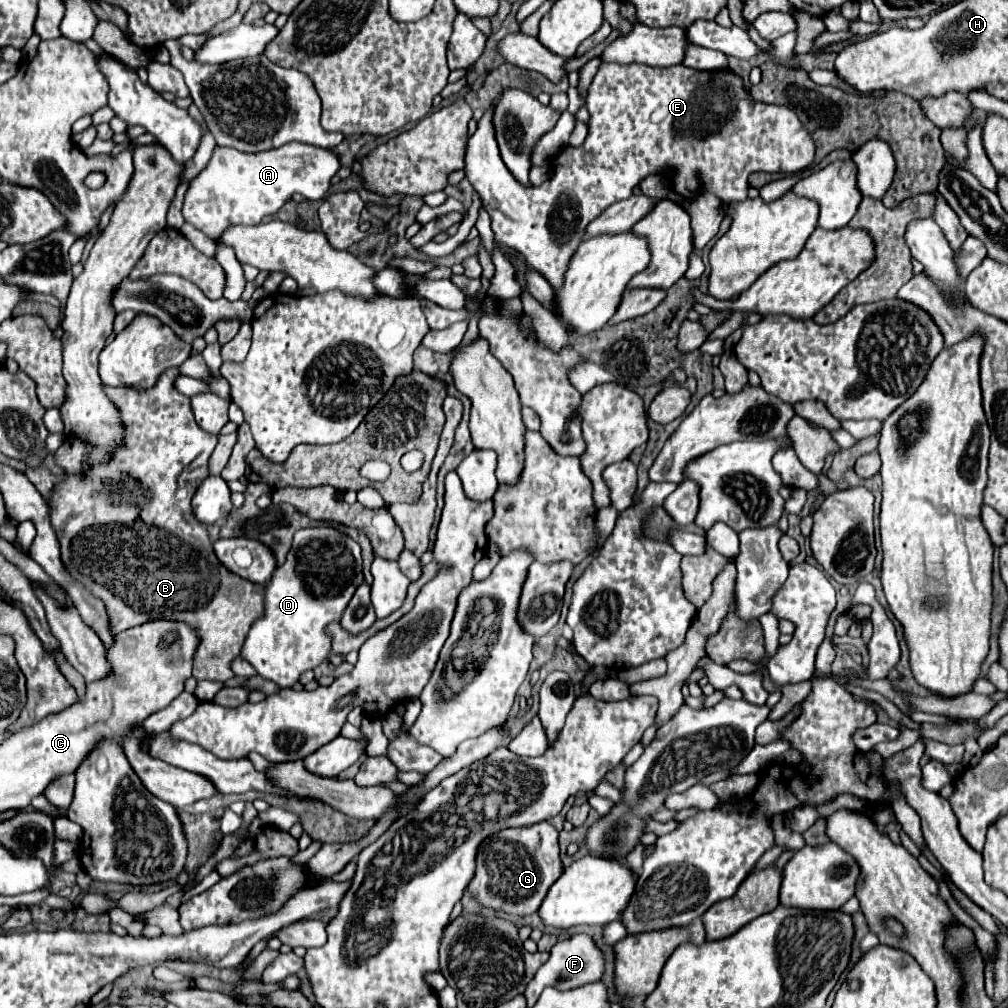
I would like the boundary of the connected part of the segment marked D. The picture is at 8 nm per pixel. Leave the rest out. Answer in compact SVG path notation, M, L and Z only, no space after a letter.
M316 527L316 529L298 531L294 535L294 543L286 557L286 563L278 567L272 579L266 583L264 615L252 623L246 635L246 641L242 645L240 657L246 659L258 671L258 675L274 681L280 687L292 687L304 671L318 667L330 655L332 637L328 635L326 627L342 619L344 609L348 607L354 591L358 589L362 581L364 577L362 577L360 547L348 535L342 535L340 531L332 527Z

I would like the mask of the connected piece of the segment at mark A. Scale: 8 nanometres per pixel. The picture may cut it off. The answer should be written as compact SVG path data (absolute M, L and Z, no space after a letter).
M288 143L262 153L242 153L232 147L216 145L208 165L190 181L186 189L182 215L216 243L216 261L226 271L224 297L228 301L240 299L246 279L234 251L222 243L222 233L230 225L258 225L264 217L272 217L294 193L300 193L309 200L322 200L338 169L340 159L336 151L306 143Z

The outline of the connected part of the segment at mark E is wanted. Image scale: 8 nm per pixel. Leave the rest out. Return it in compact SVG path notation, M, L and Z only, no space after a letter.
M602 63L590 89L588 89L588 111L590 111L590 121L588 121L588 135L586 135L586 141L580 145L580 147L570 147L566 145L562 151L560 151L560 157L556 155L554 159L554 167L552 167L552 175L550 179L546 179L540 187L524 187L522 183L519 183L513 175L508 171L508 167L504 165L502 157L494 153L494 129L490 127L492 125L492 107L486 111L486 115L480 119L478 123L478 129L476 133L470 137L468 141L468 147L466 147L466 165L464 165L464 171L466 171L466 177L468 181L474 185L474 189L478 191L480 199L482 199L482 205L484 209L488 211L490 219L492 219L492 231L496 233L496 241L498 243L506 243L508 247L514 247L524 259L526 263L530 263L530 267L534 267L536 271L542 271L542 275L546 275L546 279L550 281L552 287L558 287L558 283L562 283L562 271L566 271L566 263L570 261L570 255L574 253L574 247L578 247L580 243L580 237L582 237L582 231L586 229L586 223L590 223L590 219L596 219L606 207L610 207L612 203L616 201L622 201L622 199L628 199L632 195L632 189L642 181L646 179L648 175L656 173L656 175L664 175L666 171L670 173L670 167L672 167L672 187L678 195L682 195L684 199L694 199L702 193L712 193L716 195L724 205L730 205L730 203L738 203L738 201L744 201L748 195L748 175L754 173L754 171L766 171L766 173L796 173L796 171L802 171L806 169L812 159L814 159L814 141L810 139L810 133L802 127L798 115L788 109L788 107L778 107L778 105L770 105L770 103L760 103L760 101L754 101L750 97L750 91L744 87L744 81L738 73L734 73L732 69L720 69L720 71L698 71L698 69L690 69L690 67L684 67L684 65L672 65L672 67L666 67L666 69L656 69L656 67L642 67L642 65L618 65L618 63Z

